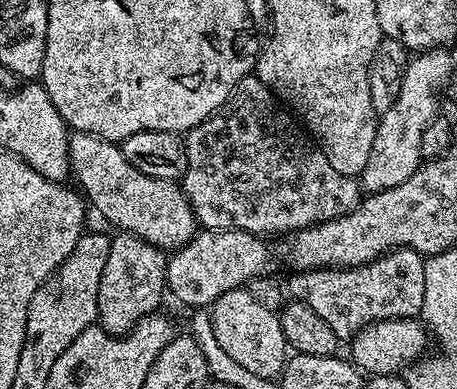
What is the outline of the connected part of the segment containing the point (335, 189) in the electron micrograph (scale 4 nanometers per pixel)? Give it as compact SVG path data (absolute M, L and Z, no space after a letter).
M254 73L246 74L235 85L234 92L214 114L186 131L185 141L189 164L181 185L196 223L202 229L244 230L260 236L282 236L312 225L319 216L315 214L322 210L346 212L355 209L361 201L360 183L337 172L337 168L325 160L323 151L308 137L304 127Z

